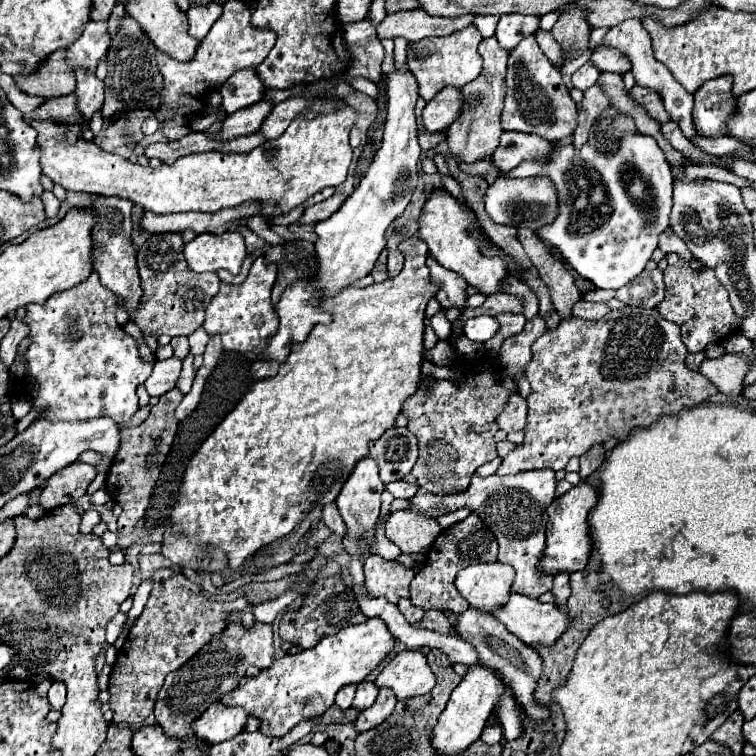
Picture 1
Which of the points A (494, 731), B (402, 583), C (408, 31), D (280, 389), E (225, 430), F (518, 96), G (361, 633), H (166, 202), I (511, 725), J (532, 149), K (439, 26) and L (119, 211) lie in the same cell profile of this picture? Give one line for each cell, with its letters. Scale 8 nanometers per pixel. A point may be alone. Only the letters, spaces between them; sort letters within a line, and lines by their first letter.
A
B
C K
D E
F
G
H
I
J
L

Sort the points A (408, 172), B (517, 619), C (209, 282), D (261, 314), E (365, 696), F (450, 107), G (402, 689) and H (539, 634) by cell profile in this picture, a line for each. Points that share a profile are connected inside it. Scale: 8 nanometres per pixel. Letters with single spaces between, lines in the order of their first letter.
A
B H
C
D
E
F
G

